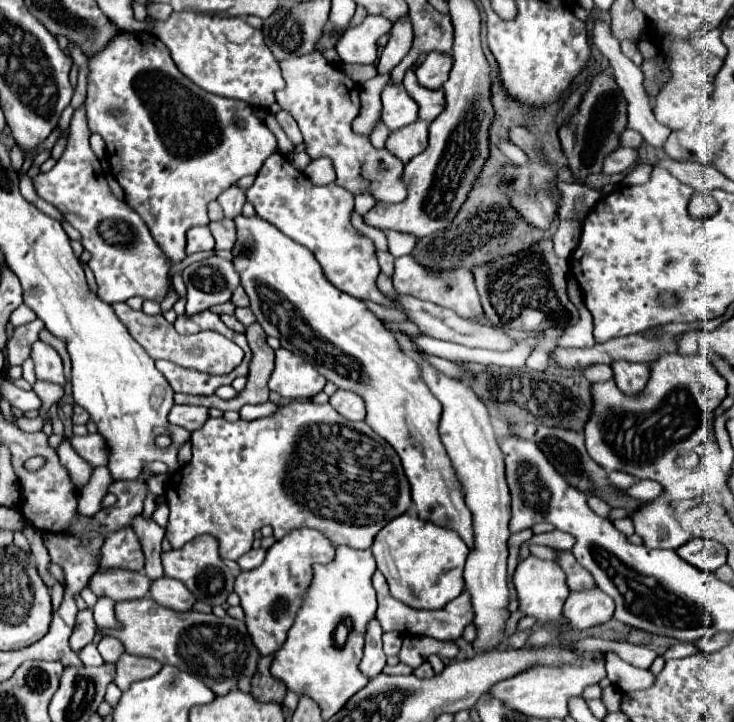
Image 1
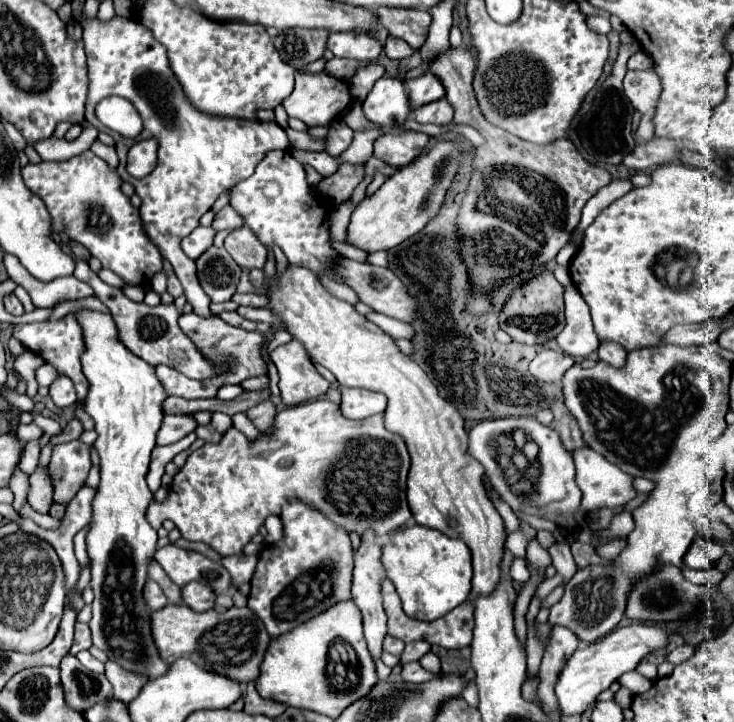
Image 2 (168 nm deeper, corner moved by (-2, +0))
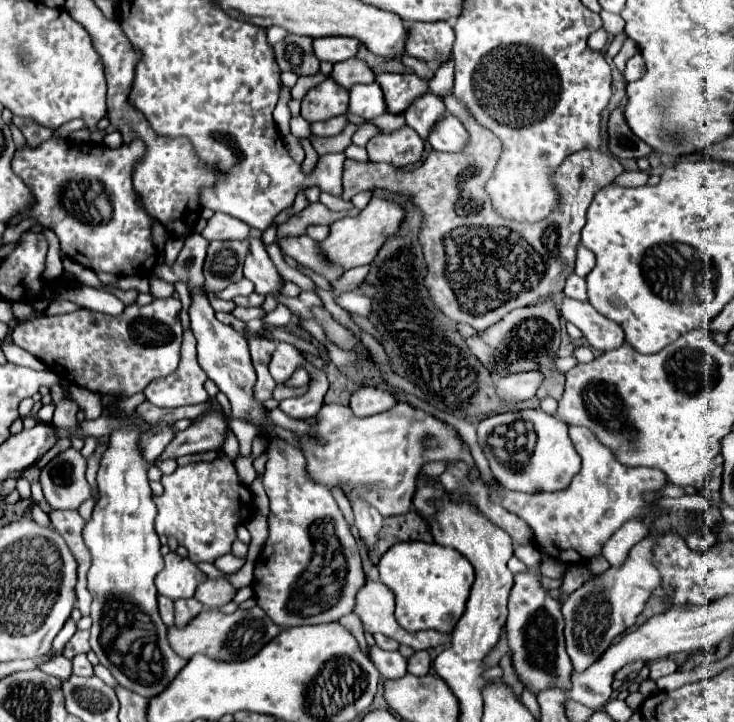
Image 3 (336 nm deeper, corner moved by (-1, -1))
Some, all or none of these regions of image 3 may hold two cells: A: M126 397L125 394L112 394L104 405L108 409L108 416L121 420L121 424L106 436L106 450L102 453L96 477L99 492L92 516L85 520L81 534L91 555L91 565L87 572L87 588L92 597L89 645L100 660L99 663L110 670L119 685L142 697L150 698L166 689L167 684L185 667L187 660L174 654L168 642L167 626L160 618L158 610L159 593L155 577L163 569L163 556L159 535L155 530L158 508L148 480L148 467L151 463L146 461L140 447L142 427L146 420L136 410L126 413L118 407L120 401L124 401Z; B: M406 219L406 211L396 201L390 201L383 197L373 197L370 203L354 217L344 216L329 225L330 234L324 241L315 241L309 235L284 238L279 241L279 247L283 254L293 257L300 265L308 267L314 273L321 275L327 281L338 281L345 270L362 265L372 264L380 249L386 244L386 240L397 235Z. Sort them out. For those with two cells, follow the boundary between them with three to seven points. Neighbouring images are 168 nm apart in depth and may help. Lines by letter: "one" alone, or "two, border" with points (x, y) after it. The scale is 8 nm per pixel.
A: one
B: two, border (320, 242), (319, 246), (323, 254), (330, 261), (336, 262), (345, 269)

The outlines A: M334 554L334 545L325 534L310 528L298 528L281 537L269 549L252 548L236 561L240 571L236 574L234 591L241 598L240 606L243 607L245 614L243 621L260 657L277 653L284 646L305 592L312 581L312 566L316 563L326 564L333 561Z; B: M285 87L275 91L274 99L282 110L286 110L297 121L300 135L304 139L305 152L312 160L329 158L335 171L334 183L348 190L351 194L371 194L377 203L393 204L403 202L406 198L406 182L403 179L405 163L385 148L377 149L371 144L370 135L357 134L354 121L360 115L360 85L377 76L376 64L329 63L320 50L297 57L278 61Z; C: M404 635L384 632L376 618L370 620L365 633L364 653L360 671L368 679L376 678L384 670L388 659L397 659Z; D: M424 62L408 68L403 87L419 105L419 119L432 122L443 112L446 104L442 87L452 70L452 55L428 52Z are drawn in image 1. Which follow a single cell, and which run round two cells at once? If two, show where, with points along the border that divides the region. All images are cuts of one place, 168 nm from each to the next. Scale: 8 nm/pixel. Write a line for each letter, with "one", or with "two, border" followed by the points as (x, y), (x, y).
A: two, border (266, 550), (262, 562), (257, 567), (240, 571)
B: two, border (340, 65), (340, 68), (345, 73), (360, 84)
C: two, border (384, 632), (381, 635), (381, 647), (387, 659)
D: two, border (417, 65), (414, 71), (418, 82), (425, 88), (441, 89)

